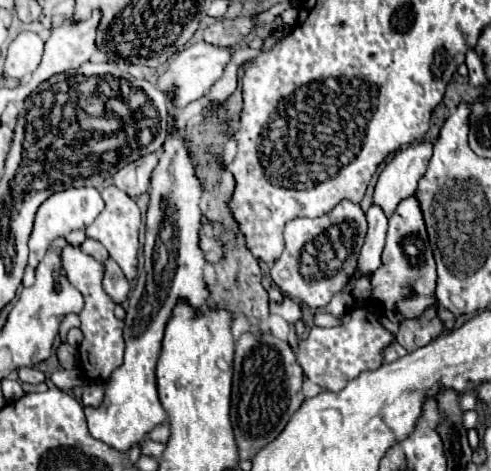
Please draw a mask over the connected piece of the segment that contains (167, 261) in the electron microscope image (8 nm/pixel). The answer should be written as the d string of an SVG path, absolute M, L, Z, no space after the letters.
M171 132L165 140L163 154L151 178L151 202L147 210L147 234L145 234L145 266L137 276L137 286L129 296L129 308L125 318L125 348L123 364L113 370L109 380L103 384L105 398L99 408L85 408L89 434L95 440L119 450L129 452L139 444L155 426L163 424L167 412L163 410L157 384L155 364L161 352L165 324L171 316L173 306L179 298L185 298L193 308L201 310L207 304L207 288L203 280L205 256L199 250L199 210L201 190L193 162L185 148L185 140Z

